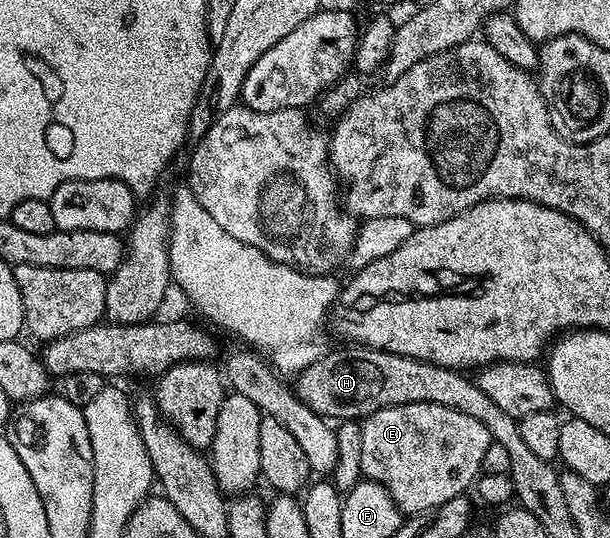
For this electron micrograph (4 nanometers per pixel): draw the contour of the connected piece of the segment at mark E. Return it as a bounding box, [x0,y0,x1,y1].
[360,403,492,515]

